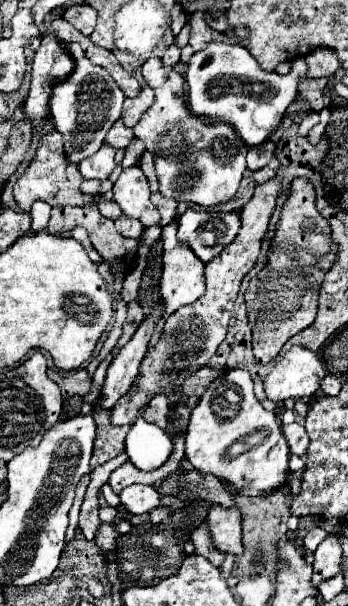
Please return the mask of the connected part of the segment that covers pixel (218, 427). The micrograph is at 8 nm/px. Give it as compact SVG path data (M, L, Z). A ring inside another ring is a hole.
M233 368L213 380L191 410L185 436L185 458L201 474L213 474L219 480L231 482L241 492L261 474L267 464L267 454L279 438L281 424L275 414L267 412L255 398L251 374L243 368Z

